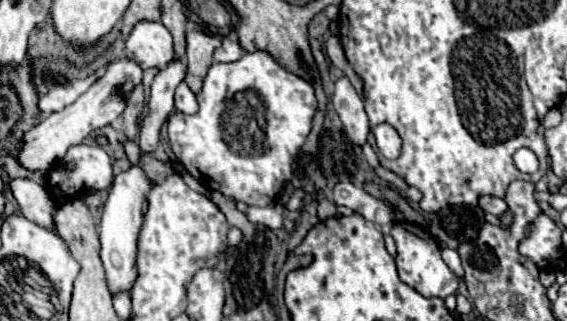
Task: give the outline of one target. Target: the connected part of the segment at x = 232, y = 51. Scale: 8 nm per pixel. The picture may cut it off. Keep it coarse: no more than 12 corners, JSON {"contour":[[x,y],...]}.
{"contour":[[223,38],[217,62],[235,62],[245,54],[237,40]]}

